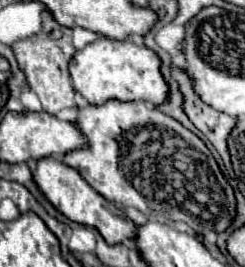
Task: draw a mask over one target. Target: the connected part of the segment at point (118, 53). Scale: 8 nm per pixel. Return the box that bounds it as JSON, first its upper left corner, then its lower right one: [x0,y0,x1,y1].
[70,37,166,105]

